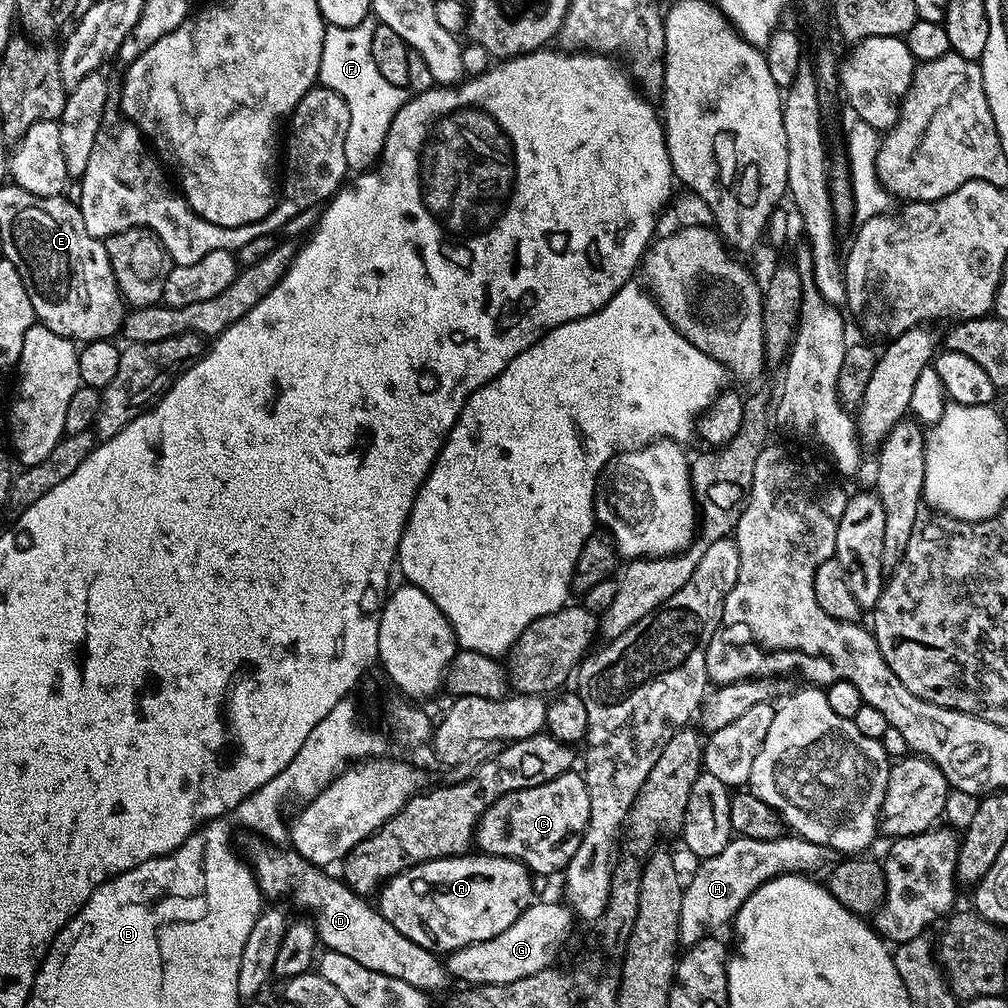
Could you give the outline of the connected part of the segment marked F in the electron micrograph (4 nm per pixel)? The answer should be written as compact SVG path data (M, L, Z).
M368 15L356 26L327 25L324 29L322 60L319 62L317 79L323 87L334 90L347 103L350 123L344 147L347 166L352 172L367 171L377 163L398 110L410 98L407 89L387 82L374 63L370 42L373 41L377 23L373 15Z

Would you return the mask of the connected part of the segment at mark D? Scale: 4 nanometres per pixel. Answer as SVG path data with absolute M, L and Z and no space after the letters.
M294 850L294 878L287 889L290 890L287 899L291 903L313 912L308 914L314 917L316 939L327 951L346 954L369 970L401 979L423 990L440 988L450 980L450 973L437 953L427 952L422 946L410 942L402 930L394 930L394 926L384 920L375 903L367 904L361 893L353 892L343 879L335 880L328 872L331 871L311 864Z

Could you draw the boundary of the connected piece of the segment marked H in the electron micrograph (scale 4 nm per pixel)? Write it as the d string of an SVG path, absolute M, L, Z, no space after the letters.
M783 834L776 840L762 841L759 835L740 836L733 835L729 844L713 857L706 857L699 861L700 869L692 876L692 881L687 881L684 897L682 898L682 914L680 915L680 943L689 946L700 940L709 939L713 935L715 928L720 928L723 924L731 925L735 921L738 910L746 902L753 890L759 888L772 876L782 876L785 874L796 874L801 870L812 870L825 863L826 848L822 844L815 844L809 840L803 840L801 836L795 834Z

